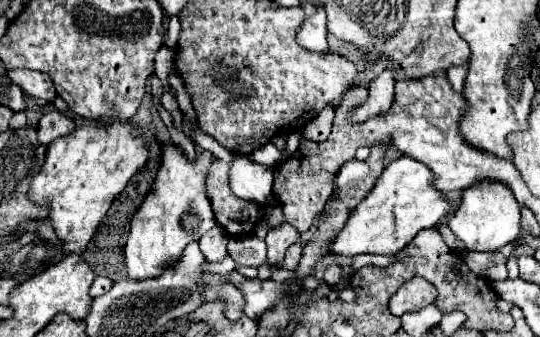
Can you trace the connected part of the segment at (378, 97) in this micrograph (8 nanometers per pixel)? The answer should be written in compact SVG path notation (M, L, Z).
M382 72L374 82L370 82L370 96L362 108L354 112L354 120L362 122L386 112L393 102L395 83L392 72Z

